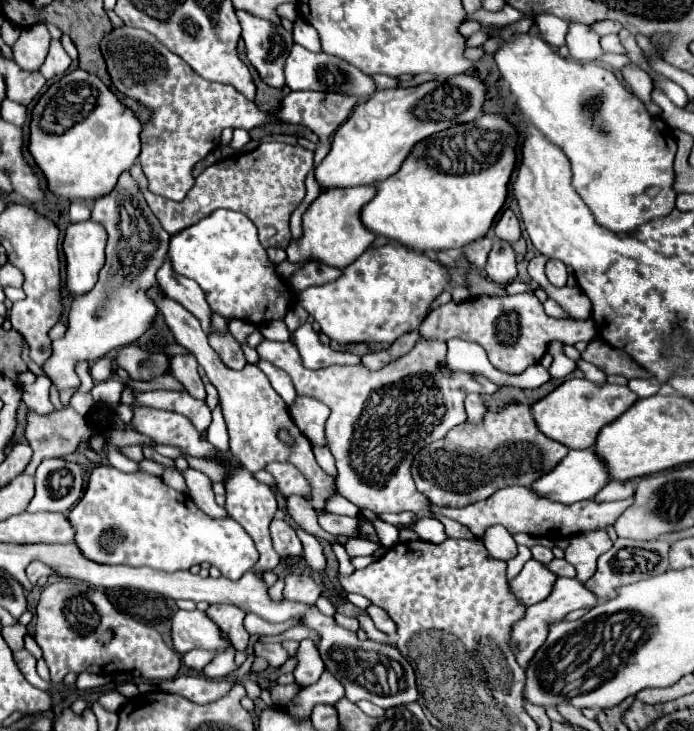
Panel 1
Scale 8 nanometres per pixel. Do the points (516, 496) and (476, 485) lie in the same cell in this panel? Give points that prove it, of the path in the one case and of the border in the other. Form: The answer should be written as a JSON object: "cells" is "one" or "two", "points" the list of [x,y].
{"cells":"two","points":[[431,504],[445,508],[462,508],[473,505],[476,501],[491,497],[496,491],[506,487],[531,487]]}

